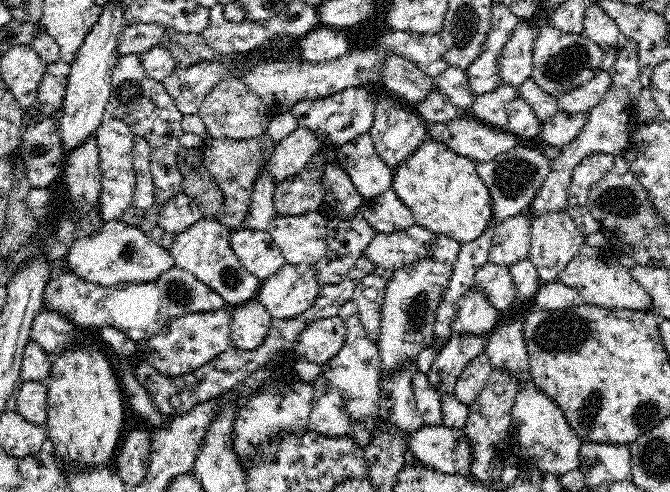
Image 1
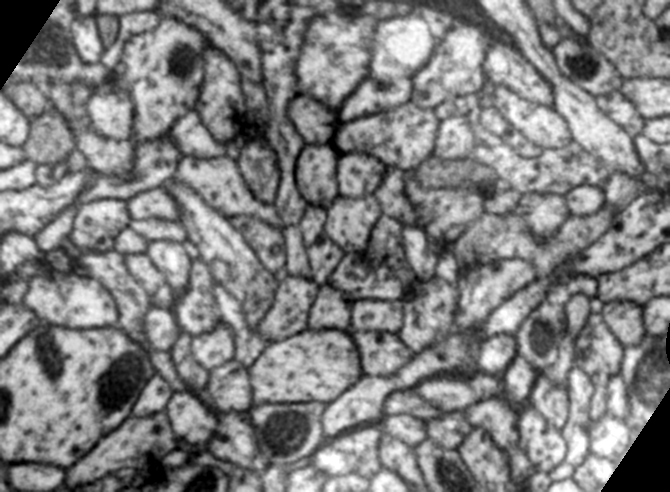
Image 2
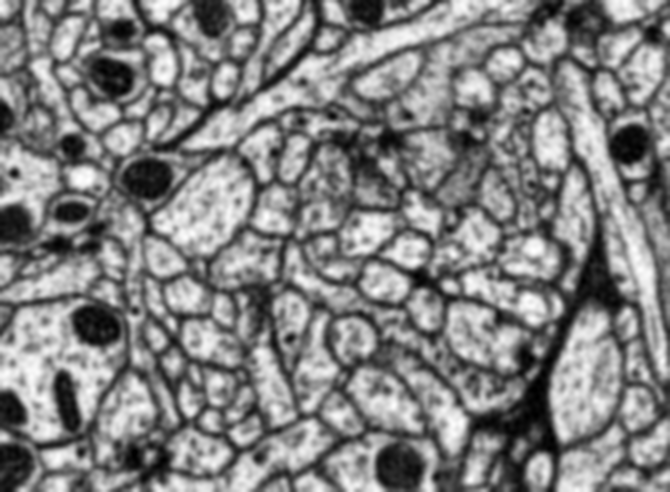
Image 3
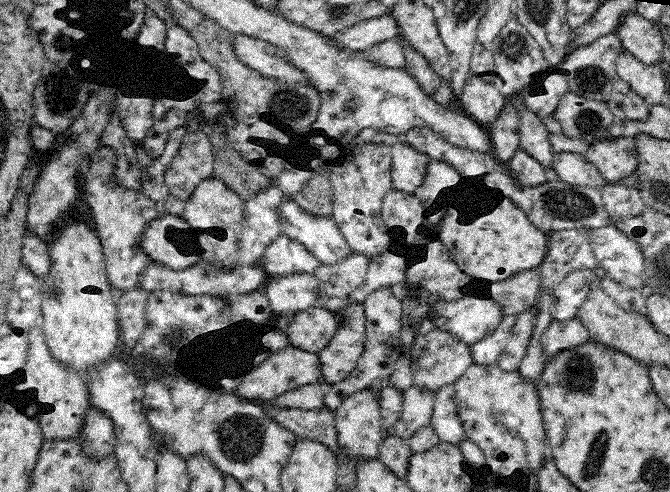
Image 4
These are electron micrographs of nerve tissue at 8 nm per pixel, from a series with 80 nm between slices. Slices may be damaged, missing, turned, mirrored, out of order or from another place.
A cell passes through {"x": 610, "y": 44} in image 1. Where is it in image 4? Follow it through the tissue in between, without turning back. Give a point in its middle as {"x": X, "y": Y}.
{"x": 647, "y": 80}

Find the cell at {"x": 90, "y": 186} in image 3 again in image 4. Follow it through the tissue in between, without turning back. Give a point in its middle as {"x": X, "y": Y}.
{"x": 623, "y": 202}

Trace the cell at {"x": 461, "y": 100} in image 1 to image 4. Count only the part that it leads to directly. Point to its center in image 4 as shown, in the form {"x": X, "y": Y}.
{"x": 484, "y": 102}

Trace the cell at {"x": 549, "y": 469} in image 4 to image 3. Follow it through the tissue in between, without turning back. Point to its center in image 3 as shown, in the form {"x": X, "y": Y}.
{"x": 77, "y": 455}

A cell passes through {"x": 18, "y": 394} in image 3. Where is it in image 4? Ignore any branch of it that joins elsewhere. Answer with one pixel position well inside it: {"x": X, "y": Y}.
{"x": 611, "y": 439}

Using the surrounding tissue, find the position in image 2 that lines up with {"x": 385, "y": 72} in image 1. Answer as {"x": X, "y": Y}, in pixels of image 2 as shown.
{"x": 449, "y": 379}

